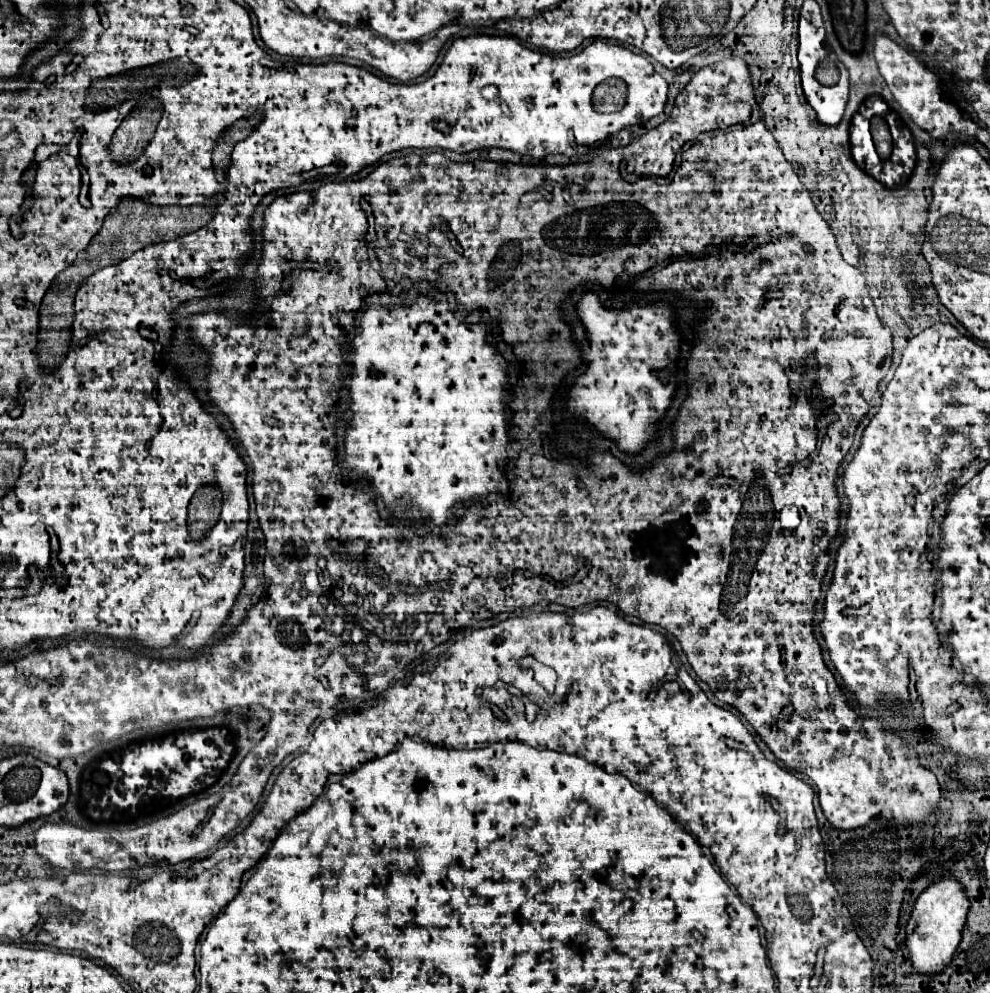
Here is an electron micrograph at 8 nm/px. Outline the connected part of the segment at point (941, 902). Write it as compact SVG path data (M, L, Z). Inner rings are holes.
M953 877L933 883L919 895L911 919L907 923L909 961L919 975L935 977L945 967L949 967L957 951L957 945L961 941L961 929L967 919L967 909L969 909L969 901L965 899L963 887Z

